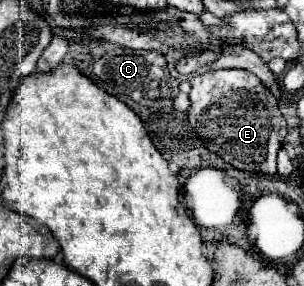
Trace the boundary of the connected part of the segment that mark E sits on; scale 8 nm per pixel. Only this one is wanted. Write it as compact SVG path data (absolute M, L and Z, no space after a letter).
M218 69L206 71L190 81L190 101L192 107L188 111L188 121L196 129L198 137L206 143L206 147L218 153L222 159L228 159L236 169L260 171L260 173L276 173L276 153L286 137L286 121L278 109L278 99L274 93L250 71L244 69Z

